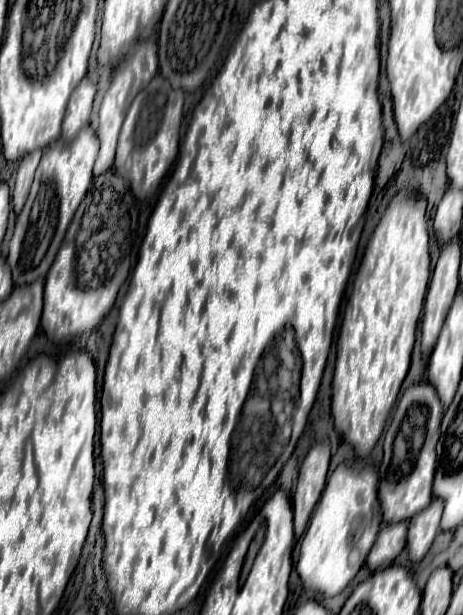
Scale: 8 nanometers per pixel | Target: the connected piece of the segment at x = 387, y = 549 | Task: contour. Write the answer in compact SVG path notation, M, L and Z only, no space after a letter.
M396 522L396 526L382 526L366 558L368 568L378 570L378 568L388 566L404 548L406 532L408 532L408 522Z

